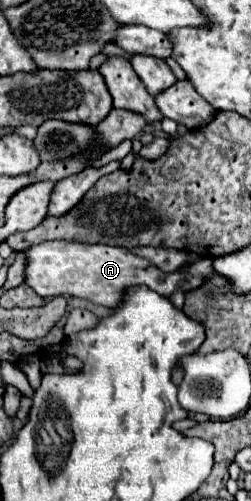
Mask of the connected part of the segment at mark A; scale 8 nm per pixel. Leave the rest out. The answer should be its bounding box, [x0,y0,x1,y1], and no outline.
[25,240,213,308]

